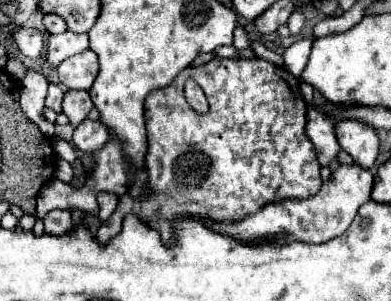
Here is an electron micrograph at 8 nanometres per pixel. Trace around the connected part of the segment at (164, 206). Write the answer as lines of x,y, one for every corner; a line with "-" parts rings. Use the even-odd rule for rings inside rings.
214,57
202,67
184,69
174,77
170,87
162,87
162,91
152,91
146,97
146,129
148,129
148,151
146,151
146,169
150,177
150,187
154,189
152,197
132,199
128,193
120,197
116,211
110,215
106,223
98,229
96,239
100,243
108,243
114,235
120,233
122,219
128,213
140,217
142,223
148,221
150,215
162,213
164,219
170,215
192,213
218,221
234,221
244,215
252,215
268,203
278,199
306,199
322,187
320,179
320,163
316,159
314,147
306,137
306,103
298,89
298,79
288,73
284,67
268,63
264,59
242,59
242,57
-
186,79
194,79
206,93
210,111
200,115
196,113
182,93

